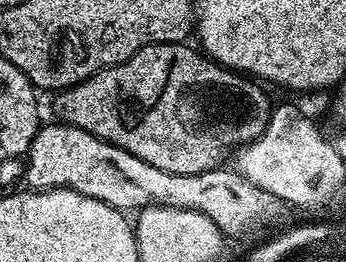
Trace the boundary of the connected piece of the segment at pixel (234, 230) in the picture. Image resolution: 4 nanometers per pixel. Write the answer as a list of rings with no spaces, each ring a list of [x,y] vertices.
[[[56,120],[53,126],[41,125],[40,131],[34,136],[34,140],[28,148],[26,161],[28,163],[24,166],[24,178],[28,182],[25,183],[33,190],[82,192],[82,196],[102,200],[102,204],[110,204],[114,209],[125,212],[134,212],[145,206],[174,206],[197,210],[210,216],[210,220],[214,220],[214,224],[218,224],[218,228],[228,240],[232,240],[232,238],[259,239],[264,234],[263,230],[267,226],[274,225],[279,220],[280,213],[286,210],[285,203],[273,196],[269,190],[263,190],[250,184],[233,169],[217,168],[201,174],[162,172],[158,168],[154,168],[154,164],[146,164],[146,160],[138,160],[138,156],[126,152],[122,147],[102,140],[77,126],[69,126],[60,120]]]

